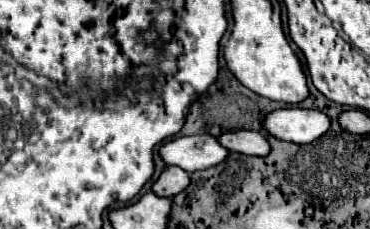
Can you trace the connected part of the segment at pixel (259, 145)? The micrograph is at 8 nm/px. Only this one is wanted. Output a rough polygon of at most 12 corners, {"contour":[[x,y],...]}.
{"contour":[[259,131],[221,133],[217,141],[243,155],[269,155]]}

